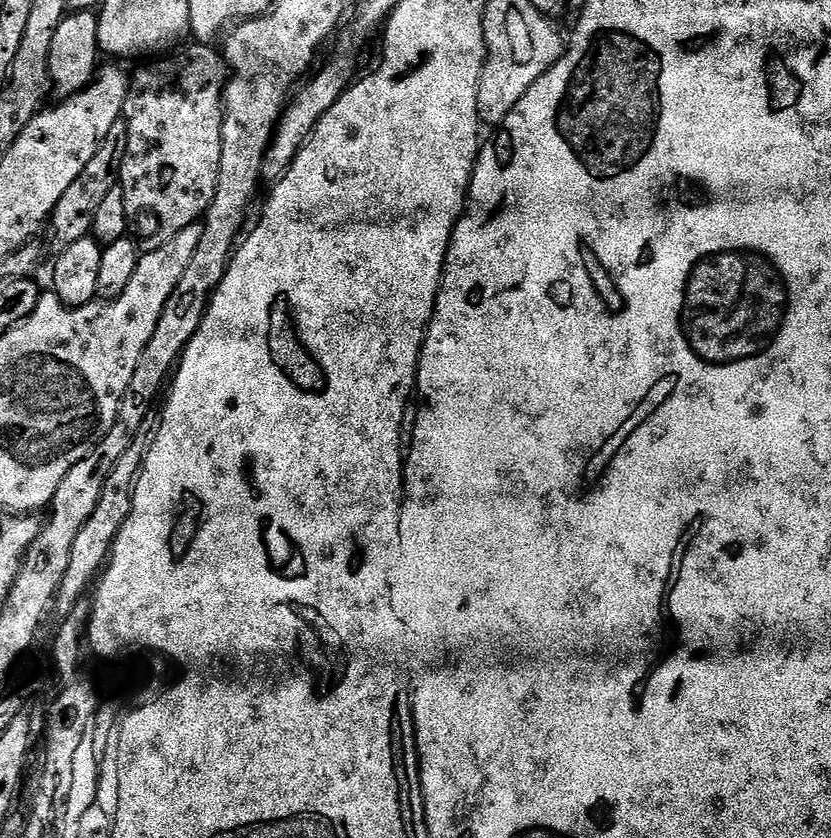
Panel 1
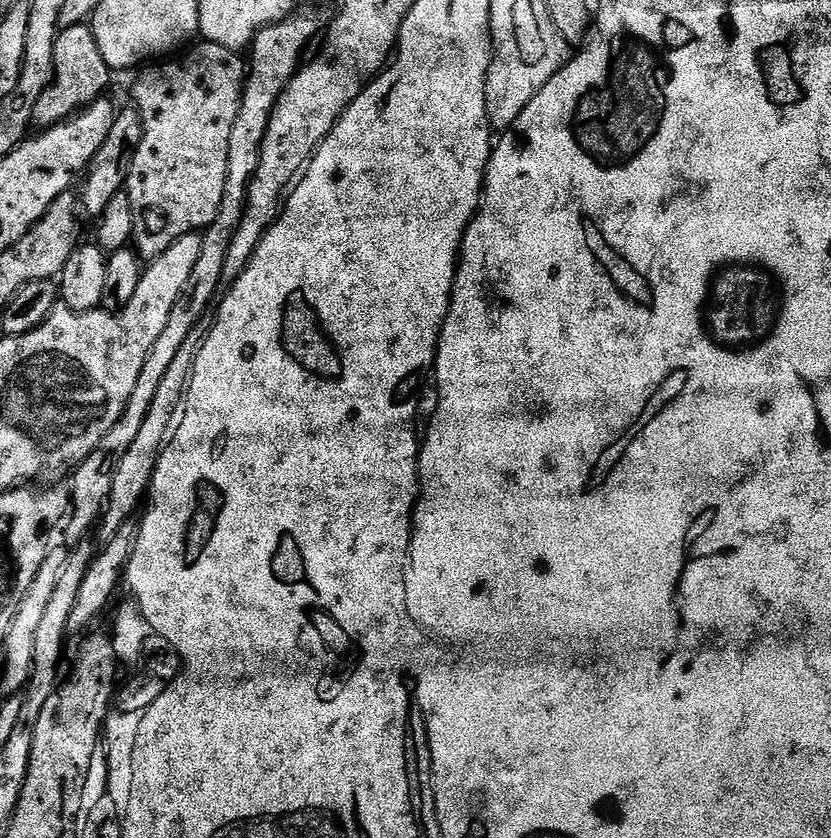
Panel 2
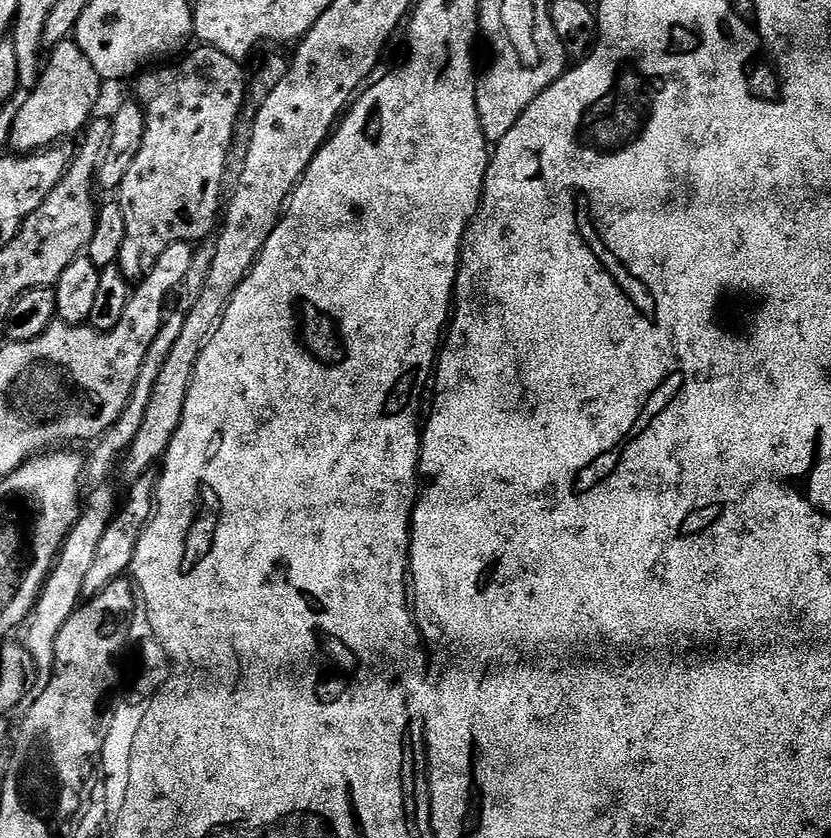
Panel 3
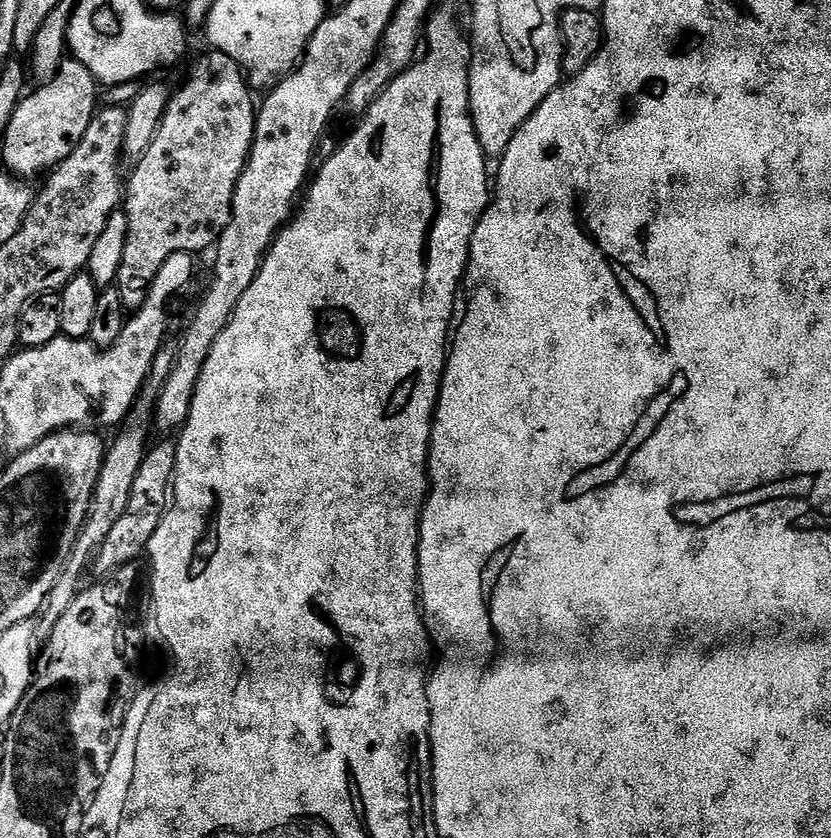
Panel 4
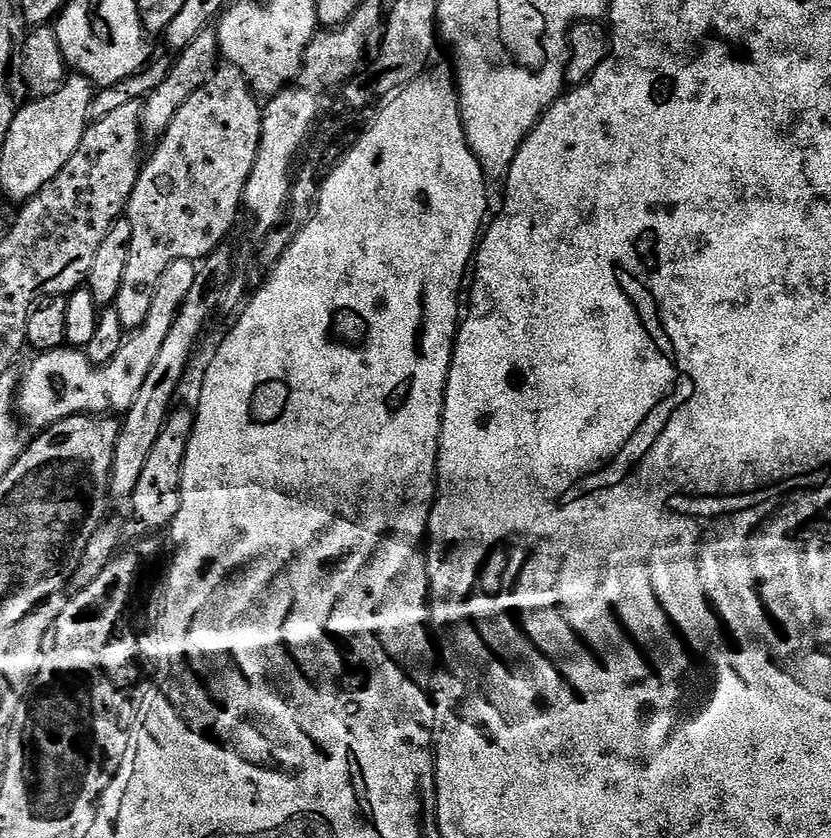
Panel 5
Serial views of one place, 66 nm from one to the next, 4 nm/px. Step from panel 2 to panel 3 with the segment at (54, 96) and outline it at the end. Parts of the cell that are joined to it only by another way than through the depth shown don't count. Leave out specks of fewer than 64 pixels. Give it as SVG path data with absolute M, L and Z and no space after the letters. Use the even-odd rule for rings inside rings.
M69 38L55 45L47 53L46 63L40 73L35 88L28 92L26 103L18 110L18 118L14 118L10 148L16 154L42 152L46 148L59 145L67 136L79 137L90 123L92 111L100 100L100 84L102 78L98 70L82 54L82 50Z

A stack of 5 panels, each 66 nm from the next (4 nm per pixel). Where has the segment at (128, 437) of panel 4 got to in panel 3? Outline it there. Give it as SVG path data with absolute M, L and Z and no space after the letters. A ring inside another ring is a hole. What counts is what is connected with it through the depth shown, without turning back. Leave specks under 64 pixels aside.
M105 482L103 484L97 484L95 487L93 487L91 490L92 493L87 493L86 501L83 503L82 511L78 519L74 522L74 526L70 530L70 534L67 536L67 538L64 540L64 545L60 547L60 555L56 558L56 563L52 566L52 572L48 576L48 581L44 584L44 588L40 591L40 599L36 602L36 607L30 617L30 625L32 624L32 629L28 632L28 644L26 643L26 652L27 655L30 657L31 663L32 660L34 663L36 663L36 672L38 675L41 676L41 678L47 678L52 675L54 671L54 661L56 659L56 639L58 638L58 634L62 630L62 626L66 626L66 622L68 621L68 615L70 615L71 612L76 611L78 605L81 603L82 600L82 594L83 594L83 583L85 581L86 574L89 573L90 566L93 565L94 561L94 554L98 551L98 544L102 540L102 536L104 533L106 533L106 528L111 525L111 522L113 519L117 516L118 511L118 501L116 502L116 492L114 489L111 488L111 483Z

